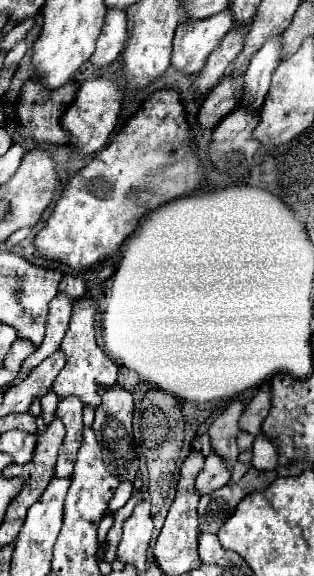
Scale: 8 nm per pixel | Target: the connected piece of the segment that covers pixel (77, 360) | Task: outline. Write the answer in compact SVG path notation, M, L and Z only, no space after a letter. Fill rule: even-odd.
M84 297L80 301L74 303L72 309L72 319L70 319L70 327L62 339L60 351L64 351L66 355L66 365L62 367L62 371L56 375L54 383L52 383L52 391L64 399L64 397L78 397L84 405L90 405L92 409L96 409L100 405L100 387L110 388L117 383L118 366L117 364L96 345L94 339L94 301L90 297ZM78 389L78 391L72 391ZM84 393L90 393L88 397Z

